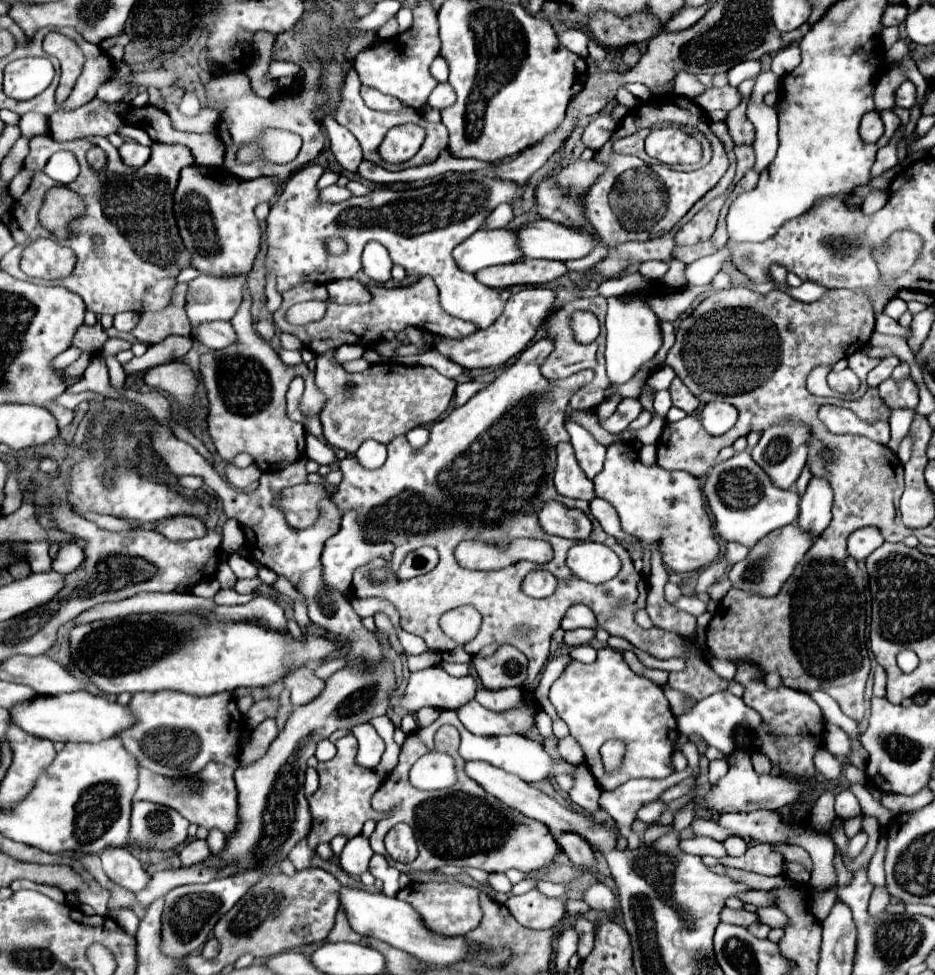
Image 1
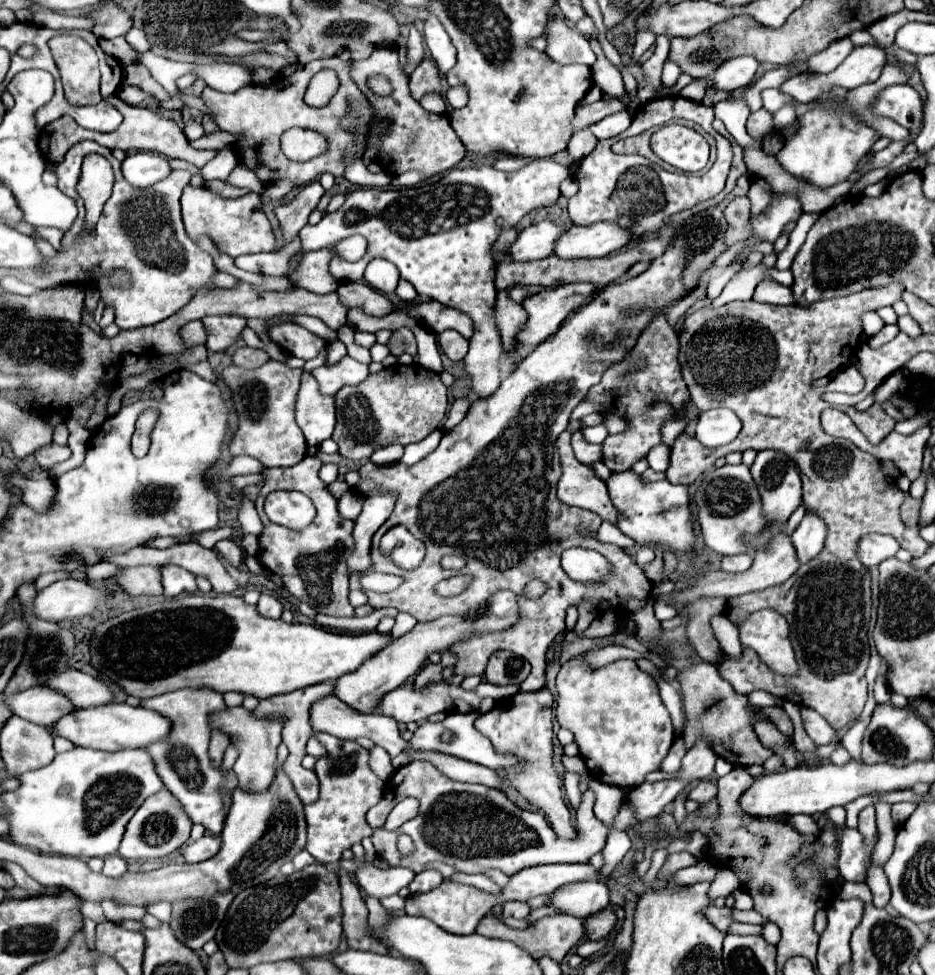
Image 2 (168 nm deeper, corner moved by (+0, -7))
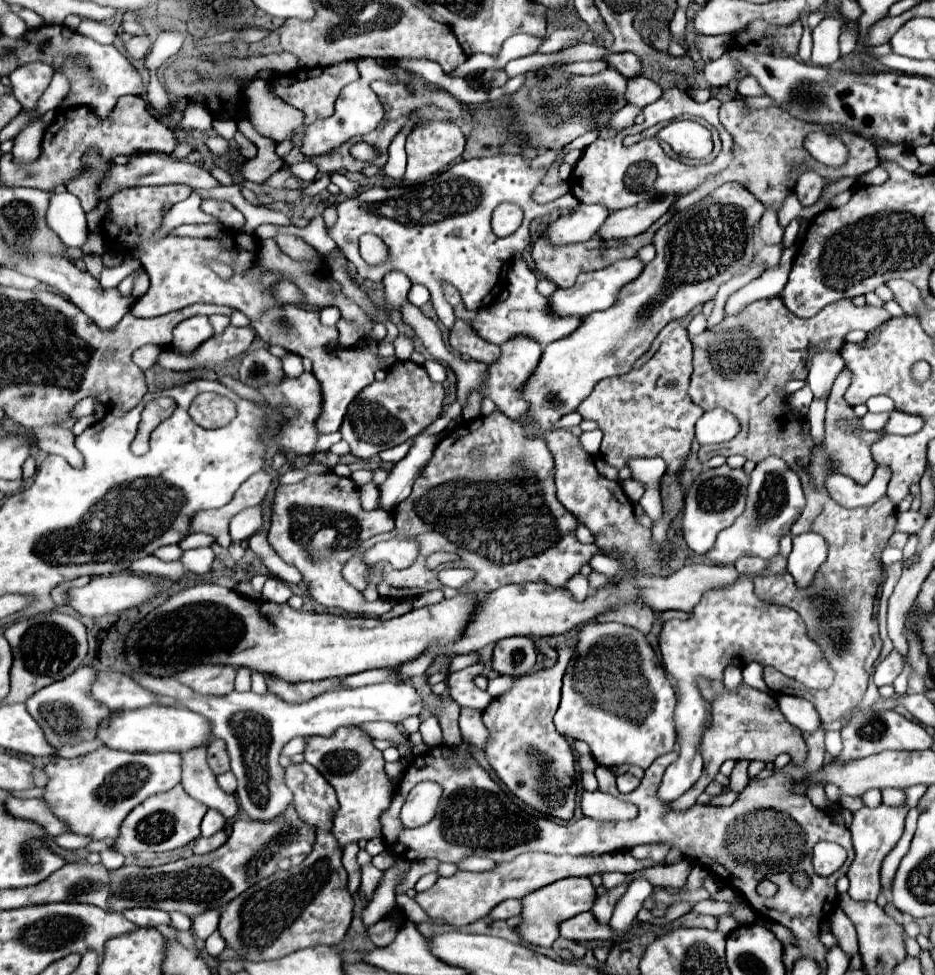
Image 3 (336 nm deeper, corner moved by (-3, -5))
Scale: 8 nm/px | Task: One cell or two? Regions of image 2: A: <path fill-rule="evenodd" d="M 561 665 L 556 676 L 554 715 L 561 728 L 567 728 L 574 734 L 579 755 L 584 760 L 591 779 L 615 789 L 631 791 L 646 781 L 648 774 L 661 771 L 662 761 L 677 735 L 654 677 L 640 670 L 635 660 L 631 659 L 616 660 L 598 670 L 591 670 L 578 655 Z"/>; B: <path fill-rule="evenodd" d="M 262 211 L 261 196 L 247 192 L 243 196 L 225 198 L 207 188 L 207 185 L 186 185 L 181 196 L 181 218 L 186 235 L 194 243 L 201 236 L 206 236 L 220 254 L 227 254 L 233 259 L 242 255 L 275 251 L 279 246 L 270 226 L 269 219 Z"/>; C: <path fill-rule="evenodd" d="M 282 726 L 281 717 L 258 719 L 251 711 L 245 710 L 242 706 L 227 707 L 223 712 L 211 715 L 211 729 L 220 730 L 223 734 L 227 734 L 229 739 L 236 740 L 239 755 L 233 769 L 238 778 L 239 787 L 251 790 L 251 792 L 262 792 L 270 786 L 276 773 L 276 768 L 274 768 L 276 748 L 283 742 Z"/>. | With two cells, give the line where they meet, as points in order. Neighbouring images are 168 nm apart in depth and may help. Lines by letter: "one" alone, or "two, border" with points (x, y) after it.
A: one
B: one
C: one

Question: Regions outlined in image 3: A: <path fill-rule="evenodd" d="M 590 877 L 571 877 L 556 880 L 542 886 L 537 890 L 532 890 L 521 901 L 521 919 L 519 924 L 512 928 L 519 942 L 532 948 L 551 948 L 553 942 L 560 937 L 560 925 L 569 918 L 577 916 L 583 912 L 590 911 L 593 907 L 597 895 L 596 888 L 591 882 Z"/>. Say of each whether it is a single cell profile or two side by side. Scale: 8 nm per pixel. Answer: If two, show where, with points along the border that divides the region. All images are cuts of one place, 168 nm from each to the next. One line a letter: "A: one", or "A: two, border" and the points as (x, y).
A: one

